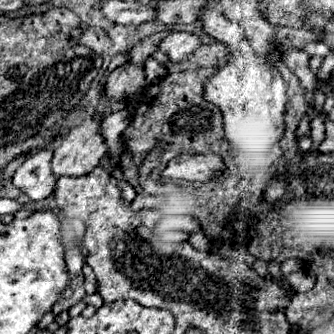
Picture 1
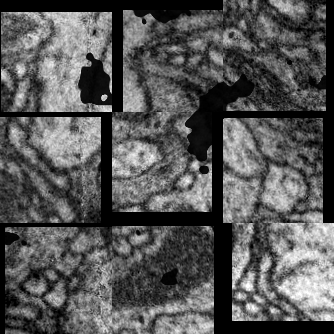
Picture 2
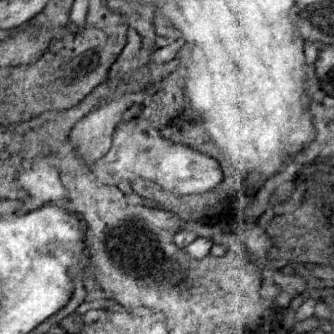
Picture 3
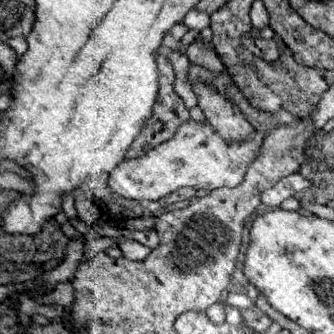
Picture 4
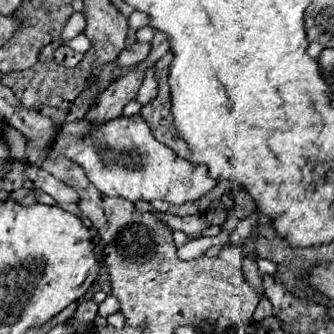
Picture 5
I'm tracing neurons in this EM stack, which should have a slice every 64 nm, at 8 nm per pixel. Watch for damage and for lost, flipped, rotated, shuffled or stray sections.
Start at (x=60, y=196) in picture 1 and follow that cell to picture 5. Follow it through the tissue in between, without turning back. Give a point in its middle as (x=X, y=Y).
(x=158, y=290)

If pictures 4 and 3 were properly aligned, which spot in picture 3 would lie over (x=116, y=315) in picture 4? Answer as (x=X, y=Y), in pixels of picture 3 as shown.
(x=219, y=318)

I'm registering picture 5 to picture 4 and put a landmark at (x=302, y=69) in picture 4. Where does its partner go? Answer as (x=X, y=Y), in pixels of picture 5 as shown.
(x=33, y=70)

